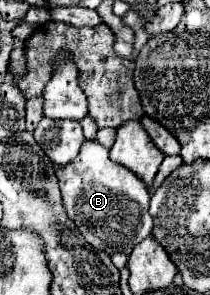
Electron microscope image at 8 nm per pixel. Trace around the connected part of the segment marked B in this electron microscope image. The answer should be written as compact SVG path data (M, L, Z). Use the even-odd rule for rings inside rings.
M84 142L76 160L58 168L58 180L68 218L76 222L82 236L94 248L104 250L106 254L128 254L152 232L152 216L148 212L150 188L146 188L146 184L142 184L128 168L112 162L102 144Z

